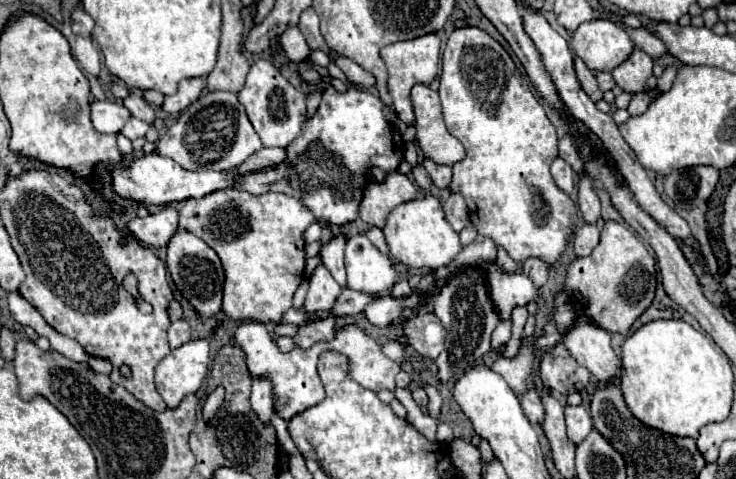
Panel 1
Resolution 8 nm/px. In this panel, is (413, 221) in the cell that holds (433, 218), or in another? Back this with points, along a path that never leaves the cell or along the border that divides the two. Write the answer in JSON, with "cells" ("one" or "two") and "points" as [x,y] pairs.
{"cells":"one","points":[[422,216]]}

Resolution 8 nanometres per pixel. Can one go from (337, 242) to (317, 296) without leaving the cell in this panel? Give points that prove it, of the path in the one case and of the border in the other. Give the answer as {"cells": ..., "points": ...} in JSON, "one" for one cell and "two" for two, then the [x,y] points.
{"cells":"two","points":[[321,264],[330,271],[336,283],[343,288]]}

